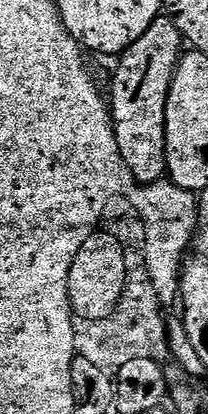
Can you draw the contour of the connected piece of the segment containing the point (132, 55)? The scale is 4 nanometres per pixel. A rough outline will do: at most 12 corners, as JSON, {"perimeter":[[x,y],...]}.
{"perimeter":[[161,16],[119,55],[110,113],[140,183],[168,172],[166,100],[186,43]]}

